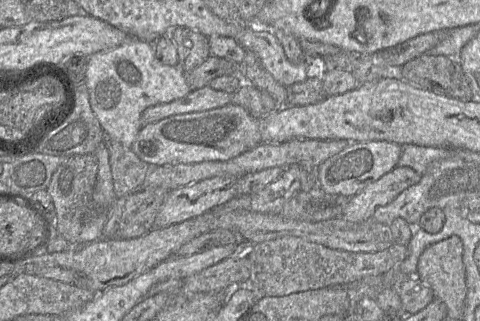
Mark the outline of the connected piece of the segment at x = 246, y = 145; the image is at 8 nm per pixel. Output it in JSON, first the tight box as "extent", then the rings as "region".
{"extent":[131,103,262,166],"region":[[[229,103],[223,107],[173,115],[142,126],[131,151],[152,166],[226,161],[262,143],[258,119],[242,106]]]}

